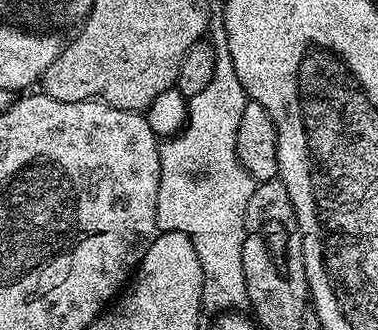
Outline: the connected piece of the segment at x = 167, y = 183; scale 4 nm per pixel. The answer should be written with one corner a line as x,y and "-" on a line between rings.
218,18
211,19
208,36
216,50
216,70
207,88
200,90
200,94
189,97
186,127
177,136
161,141
158,150
160,190
156,214
161,231
184,234
192,242
192,246
196,246
196,258
200,258
202,267
203,309
207,313
226,314
231,310
242,310
242,307
245,309
248,304
242,255
246,237
246,211
256,182
248,174
248,170
244,170
236,154
236,130
240,126
240,114
244,114
248,97
240,78
236,78
236,66
232,66
225,23

